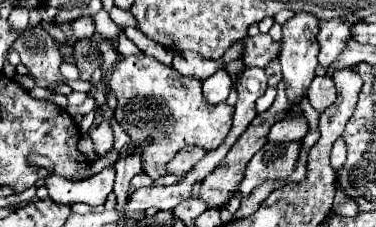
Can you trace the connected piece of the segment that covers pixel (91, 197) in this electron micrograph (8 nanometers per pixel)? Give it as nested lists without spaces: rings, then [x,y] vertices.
[[[107,166],[97,176],[81,182],[69,182],[61,176],[47,176],[45,188],[49,192],[49,198],[55,200],[57,204],[83,202],[89,206],[101,206],[107,202],[107,196],[113,190],[113,182],[115,182],[113,166]]]

